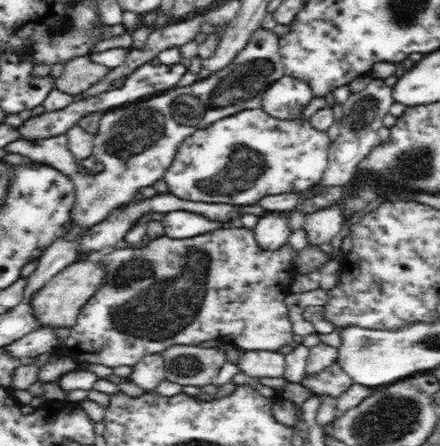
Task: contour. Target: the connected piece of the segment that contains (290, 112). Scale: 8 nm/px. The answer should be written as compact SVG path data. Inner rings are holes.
M285 75L263 92L261 109L279 120L305 119L304 110L314 98L308 84Z

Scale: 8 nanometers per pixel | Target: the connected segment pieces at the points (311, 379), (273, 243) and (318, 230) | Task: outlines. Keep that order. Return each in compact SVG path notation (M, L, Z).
M337 361L332 362L319 375L305 376L303 383L314 390L318 396L330 394L334 397L340 396L344 390L352 386L351 378L342 370Z
M286 213L262 215L253 231L256 242L265 250L275 250L286 245L291 234Z
M339 204L307 214L302 226L306 233L307 246L319 247L332 242L344 223L346 220L342 217Z

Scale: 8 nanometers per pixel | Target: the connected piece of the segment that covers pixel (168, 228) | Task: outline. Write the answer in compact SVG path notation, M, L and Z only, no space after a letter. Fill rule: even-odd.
M184 210L167 212L159 222L163 226L163 235L176 239L192 238L222 228L222 221L208 220L200 214Z

